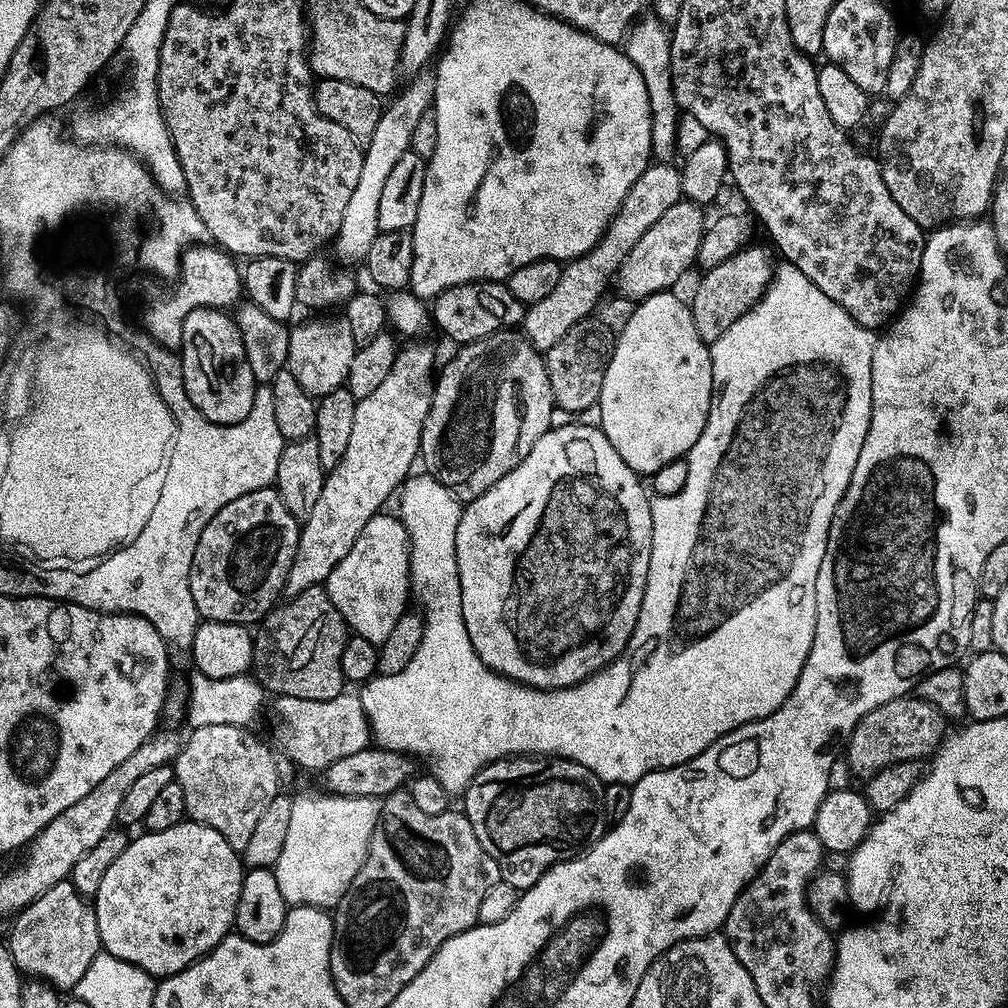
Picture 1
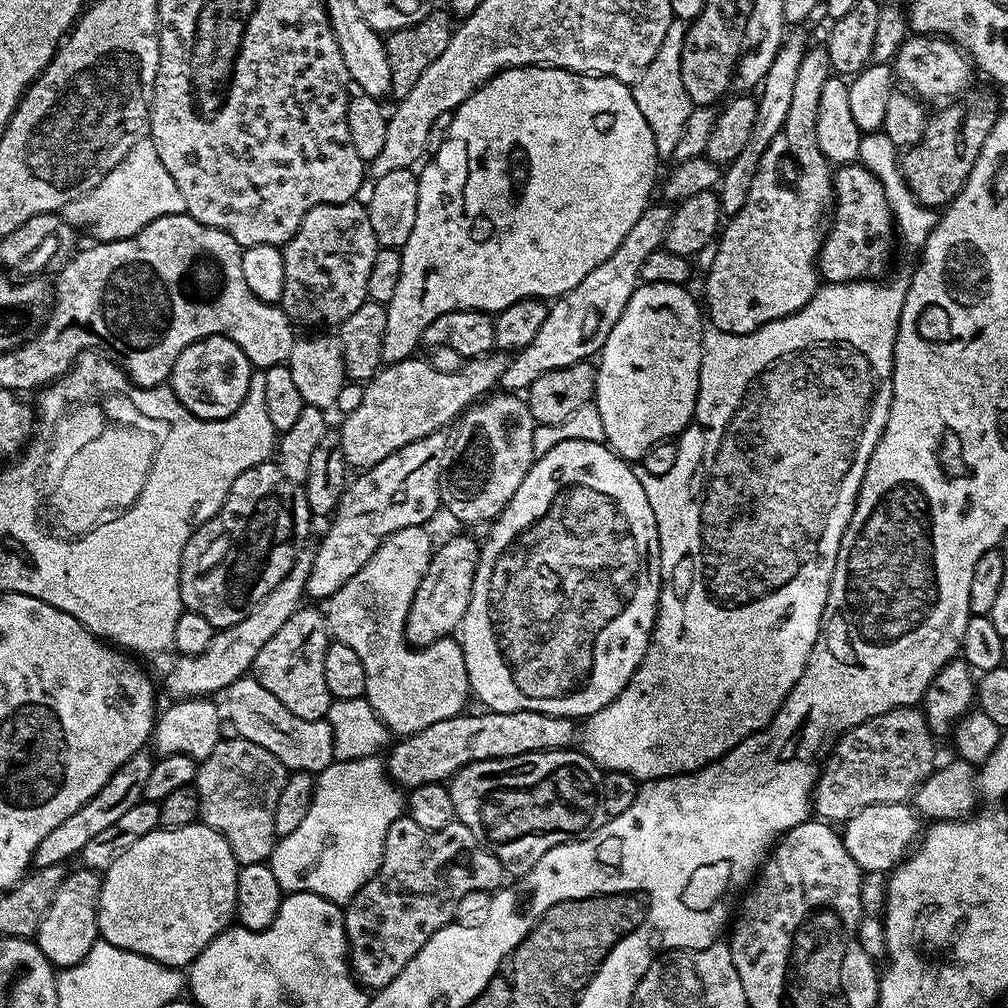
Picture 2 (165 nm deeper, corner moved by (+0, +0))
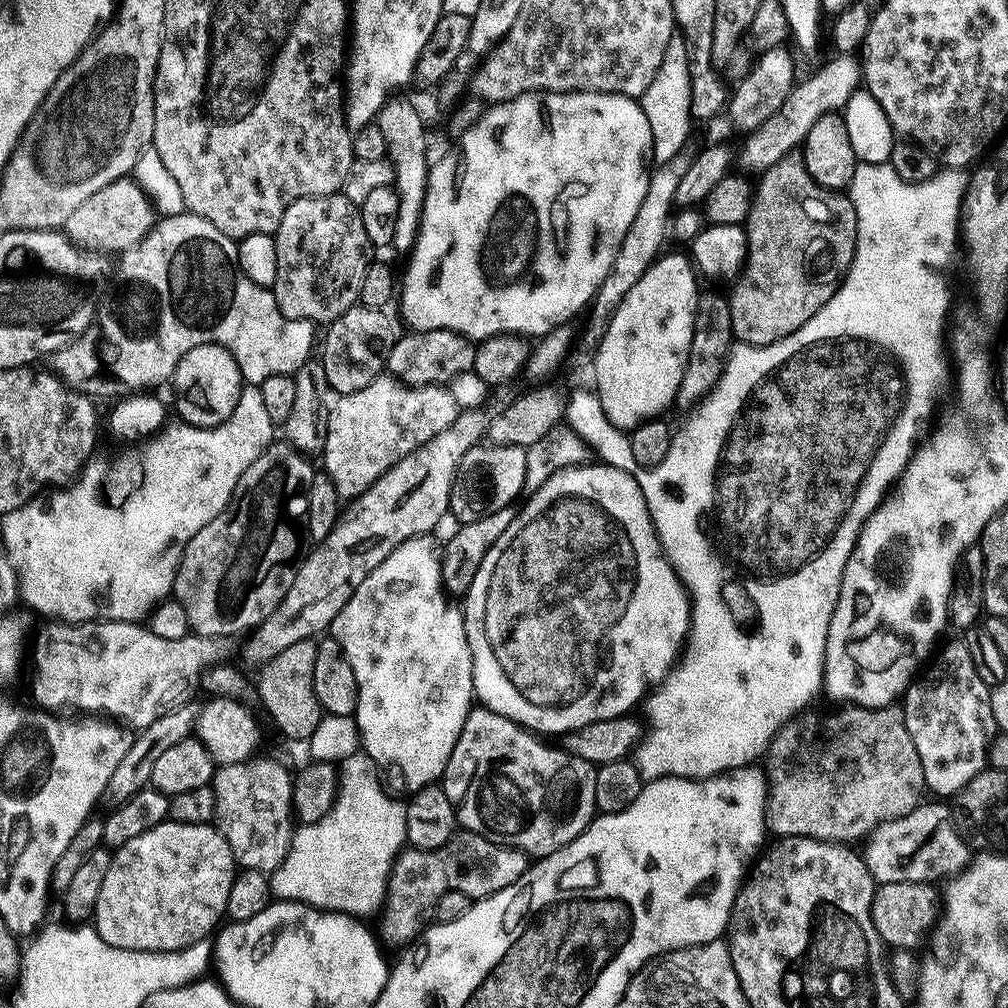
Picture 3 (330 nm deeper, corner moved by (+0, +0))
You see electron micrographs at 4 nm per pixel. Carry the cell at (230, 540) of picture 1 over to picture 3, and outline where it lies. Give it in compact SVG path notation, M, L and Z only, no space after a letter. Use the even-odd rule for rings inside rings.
M273 442L269 444L265 448L264 453L249 466L246 474L242 474L242 478L238 478L238 486L234 490L232 501L213 520L206 522L206 526L202 526L198 530L198 534L194 534L188 544L185 545L184 551L181 554L180 564L177 566L176 580L173 582L172 592L174 593L175 600L182 606L182 610L186 610L188 627L195 635L207 638L221 638L220 636L236 636L239 632L248 634L253 629L256 629L264 619L269 618L278 604L286 597L286 592L294 583L298 565L297 557L301 555L300 535L302 538L306 532L308 491L311 489L314 479L312 464L308 460L311 459L290 443Z

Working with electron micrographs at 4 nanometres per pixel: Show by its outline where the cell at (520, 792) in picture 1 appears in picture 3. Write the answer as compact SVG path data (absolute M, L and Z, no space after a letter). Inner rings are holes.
M473 706L468 709L462 734L458 734L458 742L446 762L442 777L446 798L453 804L463 831L484 836L495 844L507 844L529 857L539 858L566 846L588 829L597 815L594 798L596 768L567 748L551 748L540 740L543 739L537 733L488 707Z

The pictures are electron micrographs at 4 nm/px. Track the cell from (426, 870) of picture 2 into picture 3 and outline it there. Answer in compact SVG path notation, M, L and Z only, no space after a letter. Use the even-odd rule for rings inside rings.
M463 830L436 850L403 851L392 867L386 907L379 917L379 935L392 944L407 945L421 935L424 915L435 909L444 892L461 892L470 898L493 896L498 890L506 890L506 886L523 880L529 867L529 857L520 849L495 844L484 836Z

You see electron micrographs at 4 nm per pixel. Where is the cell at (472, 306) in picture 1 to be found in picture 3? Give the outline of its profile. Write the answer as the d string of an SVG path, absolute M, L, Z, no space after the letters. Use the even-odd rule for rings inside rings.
M450 330L405 331L397 339L394 350L388 355L387 371L405 386L426 388L448 386L458 374L472 371L476 357L476 344L467 336Z

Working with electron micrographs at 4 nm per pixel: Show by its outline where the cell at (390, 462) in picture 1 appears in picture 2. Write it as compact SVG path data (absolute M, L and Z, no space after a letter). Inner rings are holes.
M311 551L300 552L294 566L290 566L290 574L286 574L286 578L282 578L282 582L278 582L278 586L274 586L274 590L270 590L270 594L266 594L266 598L262 598L262 602L258 602L258 606L254 606L254 610L250 610L250 614L246 614L242 622L229 628L219 629L213 635L210 646L202 654L180 656L177 659L177 664L168 674L168 692L172 698L204 698L214 694L210 692L227 690L236 680L245 679L251 673L254 658L258 658L258 650L262 650L262 646L266 646L266 642L270 642L270 638L274 638L274 634L282 630L283 624L290 619L290 614L294 614L302 607L302 601L306 596L307 579L310 578L312 557Z

